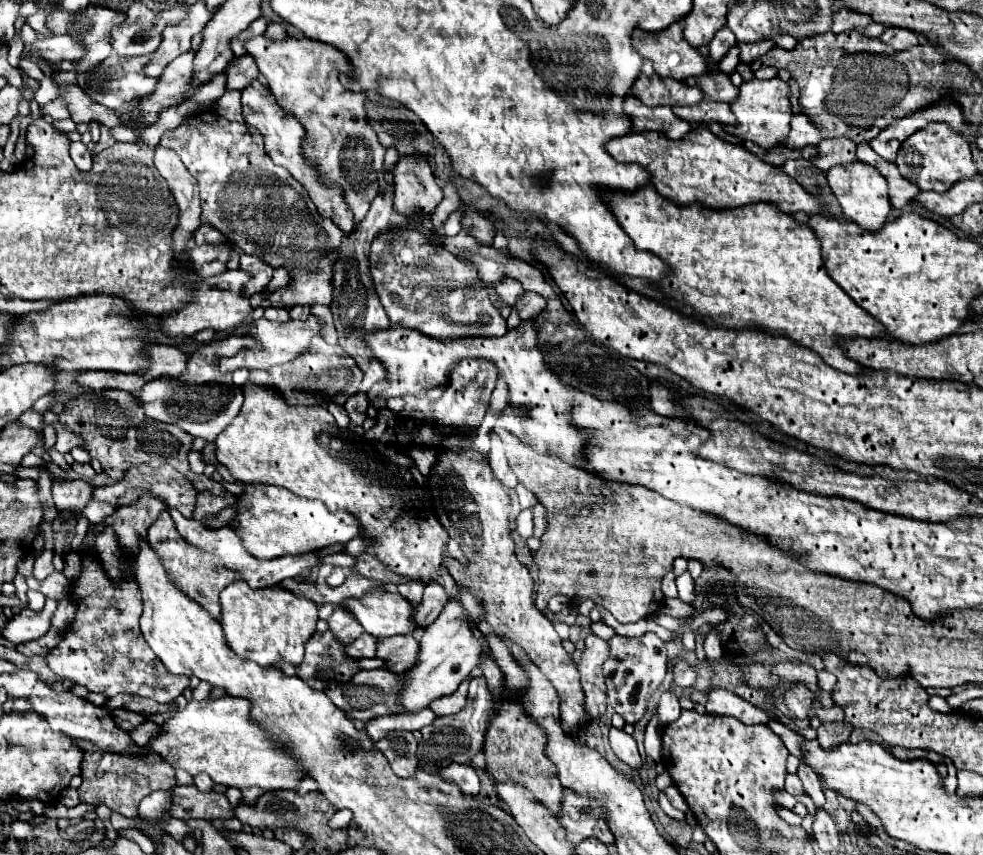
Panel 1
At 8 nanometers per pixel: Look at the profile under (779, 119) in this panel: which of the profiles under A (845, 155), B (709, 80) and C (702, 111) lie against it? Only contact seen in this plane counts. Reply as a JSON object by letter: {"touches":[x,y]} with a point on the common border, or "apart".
{"A":"apart","B":{"touches":[737,97]},"C":{"touches":[733,117]}}

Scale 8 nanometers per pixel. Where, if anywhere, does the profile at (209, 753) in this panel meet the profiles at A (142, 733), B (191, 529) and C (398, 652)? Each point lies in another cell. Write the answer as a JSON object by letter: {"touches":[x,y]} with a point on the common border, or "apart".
{"A":{"touches":[155,736]},"B":"apart","C":"apart"}

